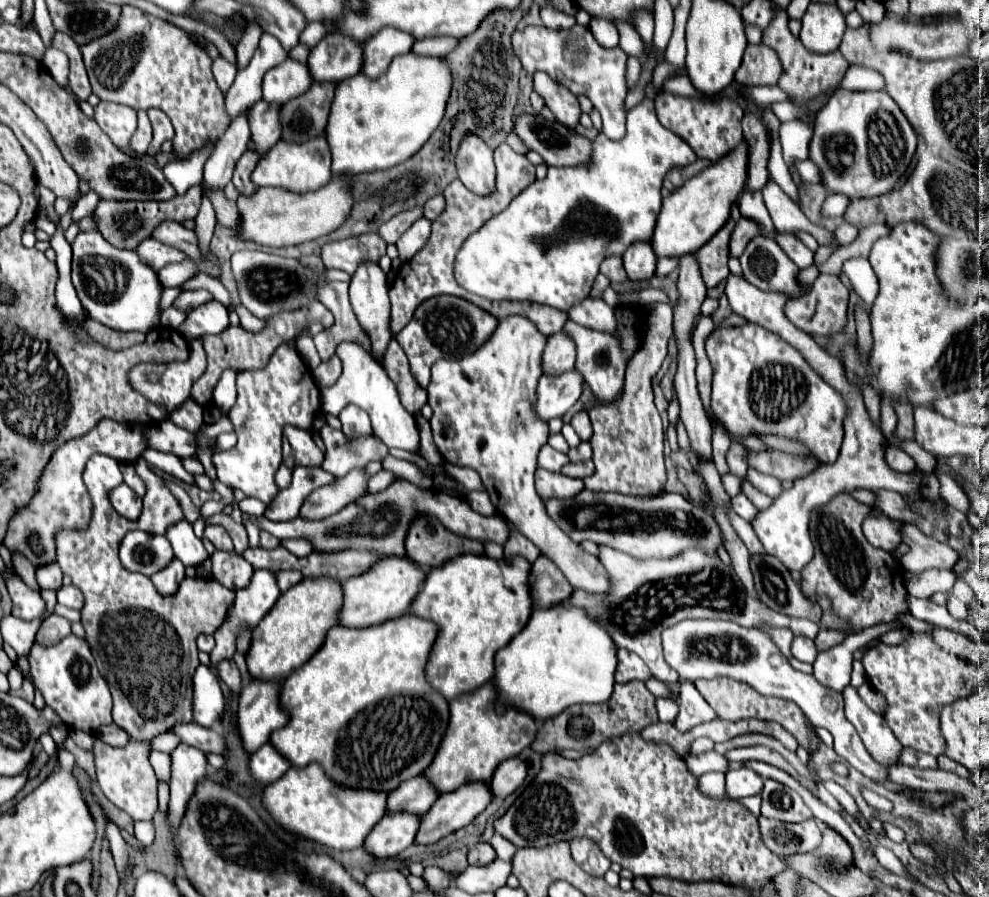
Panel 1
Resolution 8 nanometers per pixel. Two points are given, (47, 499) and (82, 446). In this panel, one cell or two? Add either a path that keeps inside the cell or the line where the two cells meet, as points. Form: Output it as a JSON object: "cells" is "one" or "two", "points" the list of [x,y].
{"cells":"one","points":[[82,455]]}

